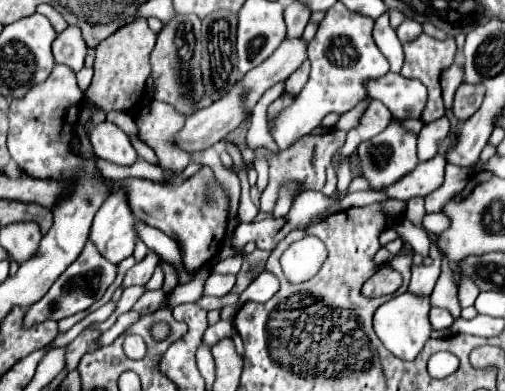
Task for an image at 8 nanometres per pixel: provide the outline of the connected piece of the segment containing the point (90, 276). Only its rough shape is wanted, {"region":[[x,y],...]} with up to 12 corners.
{"region":[[87,241],[23,327],[89,309],[115,281],[117,265]]}

